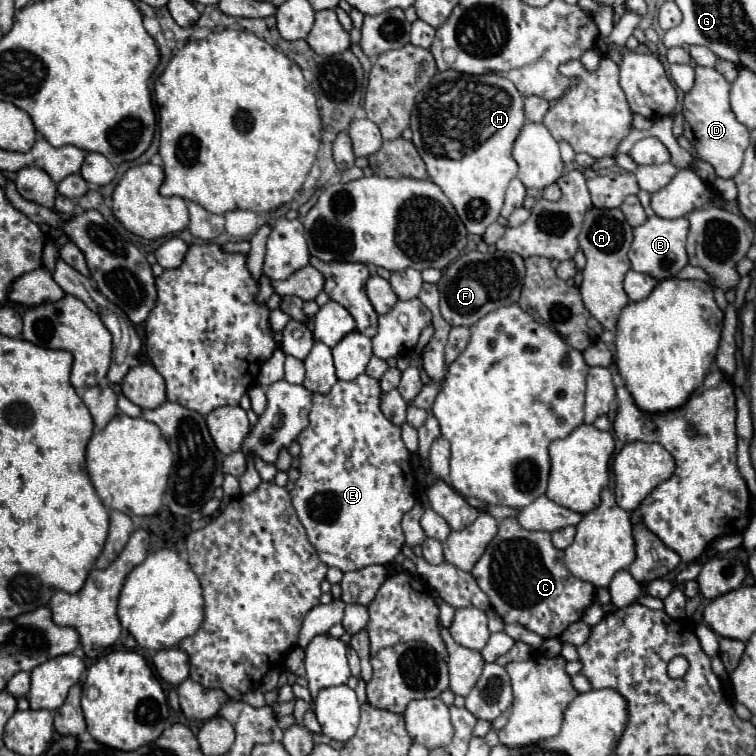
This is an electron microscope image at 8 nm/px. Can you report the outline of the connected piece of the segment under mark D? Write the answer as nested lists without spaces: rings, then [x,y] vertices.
[[[695,67],[695,83],[685,93],[683,109],[685,137],[697,149],[699,159],[713,165],[719,177],[735,177],[743,163],[743,153],[749,147],[749,129],[737,121],[729,107],[729,81],[713,67]]]

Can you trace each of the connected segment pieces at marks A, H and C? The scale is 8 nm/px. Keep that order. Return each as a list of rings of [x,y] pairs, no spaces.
[[[589,209],[585,213],[585,221],[581,233],[577,237],[579,249],[587,257],[587,265],[583,269],[583,283],[581,283],[581,297],[589,313],[611,333],[615,333],[615,323],[621,309],[629,303],[623,291],[623,277],[631,269],[627,251],[633,241],[633,229],[623,217],[621,209]]]
[[[447,69],[415,97],[413,145],[427,165],[429,179],[449,197],[469,233],[483,235],[497,221],[505,189],[517,175],[511,147],[525,121],[523,95],[509,79],[495,73],[467,75]]]
[[[515,517],[499,523],[497,535],[475,563],[471,575],[505,623],[523,625],[543,639],[559,637],[563,627],[579,621],[583,611],[595,601],[595,587],[569,573],[563,551],[551,543],[551,533],[527,531]]]

